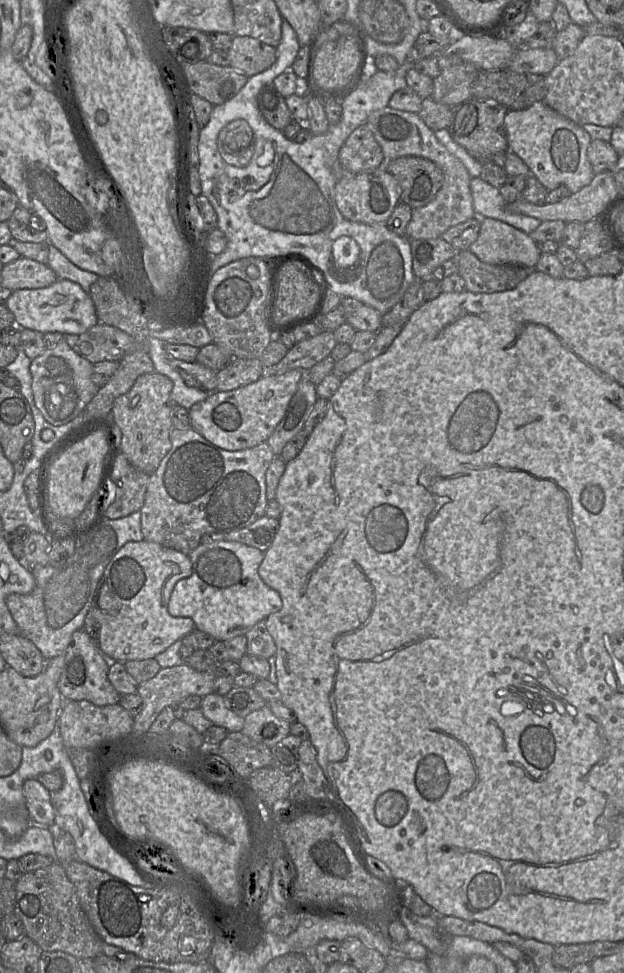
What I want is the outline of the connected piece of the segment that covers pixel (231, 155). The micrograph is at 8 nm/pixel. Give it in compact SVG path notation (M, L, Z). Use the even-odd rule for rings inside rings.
M244 119L229 122L218 135L218 148L226 162L246 166L254 153L254 133Z

